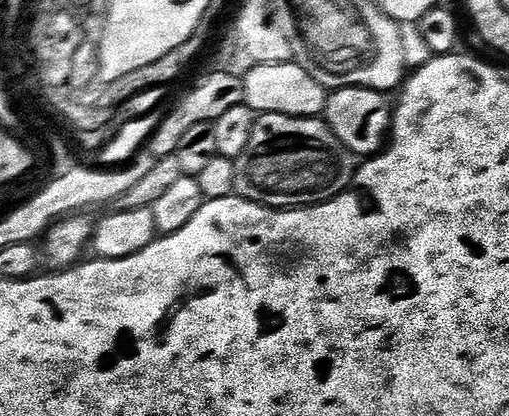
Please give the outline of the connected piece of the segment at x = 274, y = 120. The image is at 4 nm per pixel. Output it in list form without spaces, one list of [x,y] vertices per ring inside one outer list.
[[[264,113],[255,120],[252,140],[244,147],[244,155],[234,161],[234,166],[237,196],[247,197],[269,209],[299,209],[301,205],[319,205],[349,189],[356,172],[356,157],[336,139],[325,120]]]

